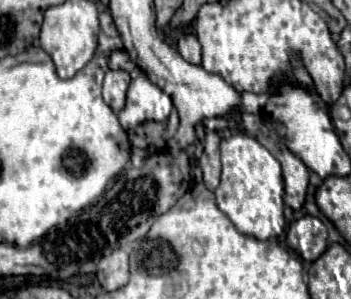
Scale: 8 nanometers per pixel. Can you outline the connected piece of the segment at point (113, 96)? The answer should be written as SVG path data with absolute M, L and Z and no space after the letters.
M108 70L104 76L102 98L118 114L126 104L126 90L130 84L130 74L124 70Z

